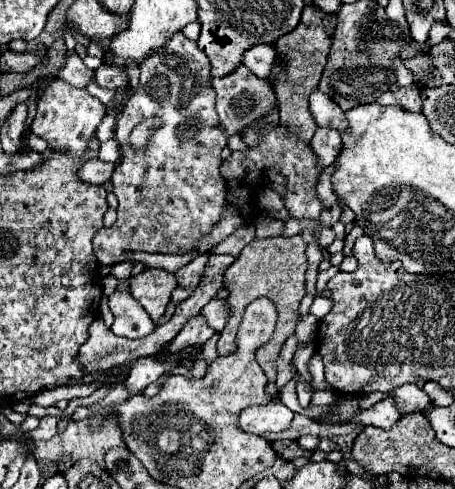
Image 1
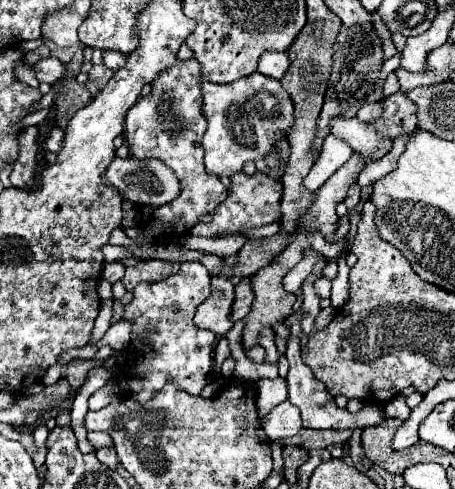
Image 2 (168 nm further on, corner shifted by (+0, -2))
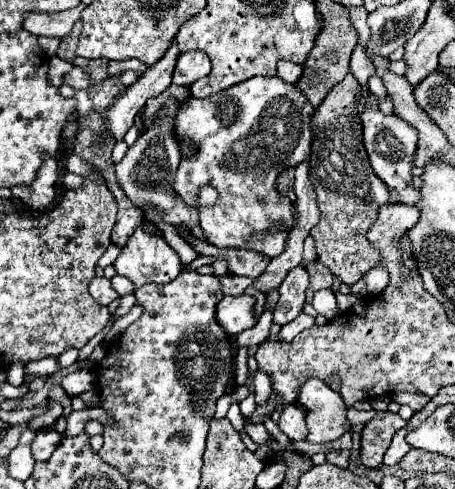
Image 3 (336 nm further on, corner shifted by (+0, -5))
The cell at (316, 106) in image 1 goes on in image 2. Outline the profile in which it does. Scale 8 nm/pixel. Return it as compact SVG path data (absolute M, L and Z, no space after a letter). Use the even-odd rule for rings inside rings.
M332 118L330 134L350 144L352 150L374 158L382 158L392 148L392 140L378 140L374 128L358 118Z

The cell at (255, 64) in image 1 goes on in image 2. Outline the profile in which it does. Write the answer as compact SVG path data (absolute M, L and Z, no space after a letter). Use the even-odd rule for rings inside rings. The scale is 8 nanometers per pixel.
M264 52L264 56L260 56L260 62L258 62L258 72L280 80L288 70L288 66L290 62L284 52Z

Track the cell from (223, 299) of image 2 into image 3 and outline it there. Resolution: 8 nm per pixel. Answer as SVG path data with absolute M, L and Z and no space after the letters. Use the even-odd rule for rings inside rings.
M224 295L216 307L216 313L228 335L238 335L256 325L258 317L254 315L254 305L256 299L250 295Z

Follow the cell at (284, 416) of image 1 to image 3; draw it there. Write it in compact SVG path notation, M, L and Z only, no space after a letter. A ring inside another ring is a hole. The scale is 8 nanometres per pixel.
M288 405L282 415L280 415L280 431L290 439L290 441L302 441L308 435L306 419L304 419L304 409L298 405Z

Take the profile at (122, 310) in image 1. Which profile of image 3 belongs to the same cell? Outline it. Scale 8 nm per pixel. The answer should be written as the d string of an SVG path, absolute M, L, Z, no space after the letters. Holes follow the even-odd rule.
M76 349L64 351L64 353L58 357L58 369L60 369L60 371L62 371L62 369L68 369L70 365L76 363L76 359L78 359L78 351L76 351Z

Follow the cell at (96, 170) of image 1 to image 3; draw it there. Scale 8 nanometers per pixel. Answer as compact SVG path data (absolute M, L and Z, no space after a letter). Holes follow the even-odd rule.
M166 117L160 123L146 129L138 141L128 149L126 157L116 163L116 177L124 193L132 199L136 207L158 207L164 211L164 217L172 225L186 225L188 229L198 225L198 211L188 207L180 197L172 195L172 181L176 177L176 169L180 163L180 149L174 137L174 119Z

